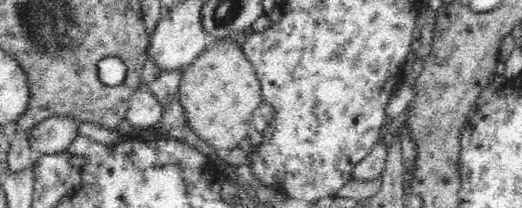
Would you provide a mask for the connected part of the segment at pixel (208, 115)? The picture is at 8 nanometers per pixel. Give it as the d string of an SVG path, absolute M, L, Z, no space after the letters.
M238 36L233 37L222 37L219 38L219 41L216 41L209 47L206 47L206 50L184 68L184 74L182 74L182 80L179 84L179 91L177 92L177 100L180 101L180 104L183 106L187 121L189 122L189 127L193 128L194 134L199 136L199 140L202 142L207 142L212 148L215 148L219 153L223 154L232 148L236 148L240 144L240 140L249 136L249 132L253 129L253 114L256 108L261 105L263 101L263 96L261 93L262 87L260 80L256 77L256 71L254 65L247 59L247 56L244 56L242 50L242 39Z

